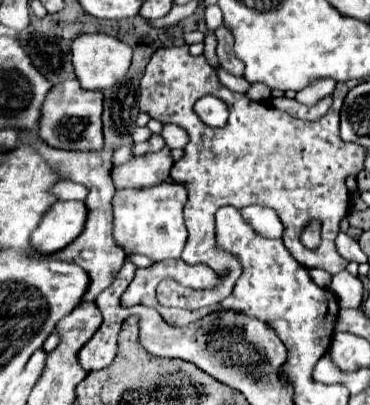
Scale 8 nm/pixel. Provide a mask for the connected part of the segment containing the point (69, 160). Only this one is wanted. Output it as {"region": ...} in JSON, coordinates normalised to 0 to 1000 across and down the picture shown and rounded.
{"region":[[[51,326],[51,360],[84,360],[122,400],[132,400],[138,420],[154,425],[165,440],[192,440],[197,449],[214,449],[224,459],[241,464],[241,484],[230,489],[230,509],[235,509],[235,543],[230,543],[230,563],[224,573],[176,612],[165,612],[159,622],[122,632],[111,627],[111,637],[170,637],[186,642],[208,657],[219,657],[235,677],[241,677],[241,711],[224,726],[224,746],[257,746],[257,736],[311,691],[322,662],[338,647],[338,622],[305,598],[300,583],[300,489],[311,479],[311,459],[300,449],[300,410],[305,410],[305,370],[165,370],[165,365],[143,365],[132,356],[122,356],[95,326]]]}

